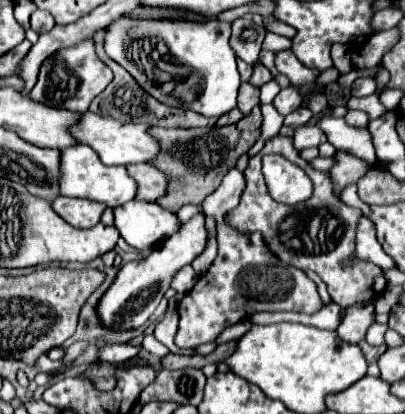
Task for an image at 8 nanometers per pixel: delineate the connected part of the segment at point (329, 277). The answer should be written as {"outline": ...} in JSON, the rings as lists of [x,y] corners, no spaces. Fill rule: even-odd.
{"outline":[[[279,135],[265,143],[265,147],[249,159],[249,167],[245,169],[247,189],[241,197],[241,203],[235,211],[229,213],[229,223],[237,227],[241,233],[259,231],[265,237],[269,249],[285,263],[293,263],[297,269],[311,269],[315,271],[327,285],[331,299],[347,309],[355,303],[371,301],[373,297],[385,291],[385,275],[373,263],[353,263],[347,267],[347,259],[353,255],[355,249],[355,233],[357,233],[357,219],[361,219],[361,211],[355,207],[345,205],[337,195],[333,195],[333,179],[329,179],[327,171],[313,169],[309,162],[301,158],[299,151],[293,147],[293,137]],[[267,153],[281,153],[296,165],[300,166],[313,179],[315,191],[313,197],[305,203],[295,207],[283,205],[271,199],[263,173],[261,173],[261,157]]]}

